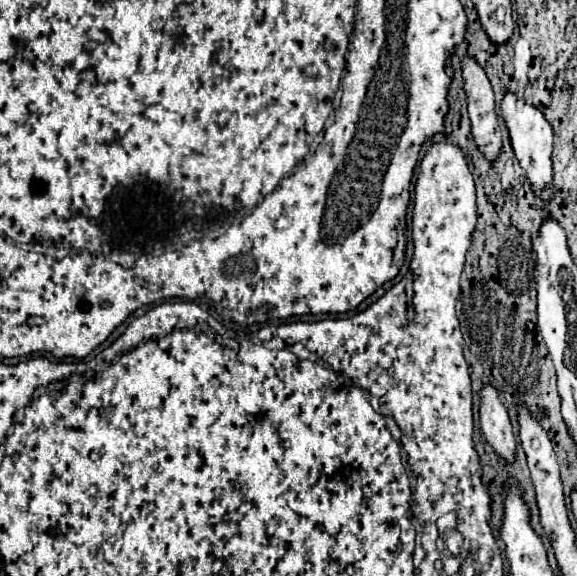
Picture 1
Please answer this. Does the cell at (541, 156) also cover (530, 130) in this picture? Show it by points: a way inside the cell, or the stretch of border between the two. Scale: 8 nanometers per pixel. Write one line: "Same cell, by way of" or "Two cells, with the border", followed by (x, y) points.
Same cell, by way of (532, 143)

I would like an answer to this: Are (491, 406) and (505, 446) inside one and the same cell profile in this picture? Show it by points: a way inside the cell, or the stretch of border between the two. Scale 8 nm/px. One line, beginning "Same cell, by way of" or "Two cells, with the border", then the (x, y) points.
Same cell, by way of (504, 446)

